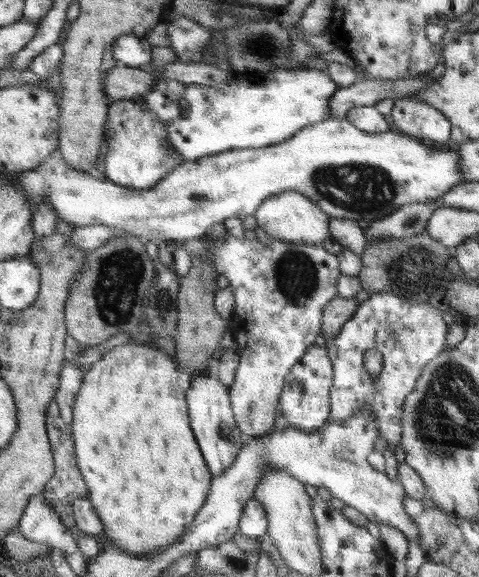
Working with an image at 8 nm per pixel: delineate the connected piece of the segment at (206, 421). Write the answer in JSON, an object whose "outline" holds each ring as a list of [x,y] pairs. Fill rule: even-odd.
{"outline":[[[205,371],[199,373],[193,380],[187,380],[187,406],[190,407],[191,426],[194,427],[195,438],[198,438],[199,446],[203,451],[211,469],[211,474],[222,475],[225,470],[237,460],[245,444],[245,437],[238,424],[233,420],[233,406],[229,404],[229,390],[219,377],[215,378]]]}

